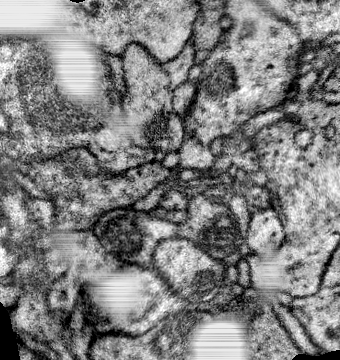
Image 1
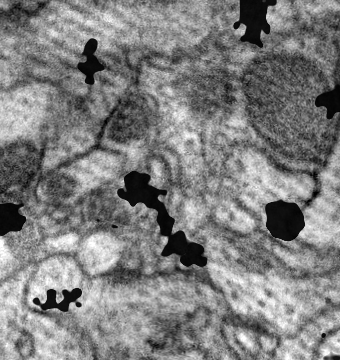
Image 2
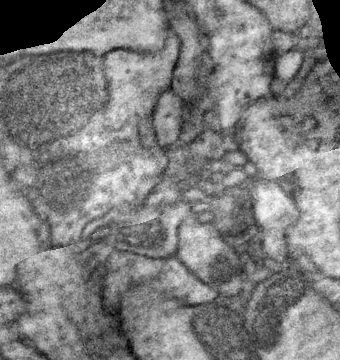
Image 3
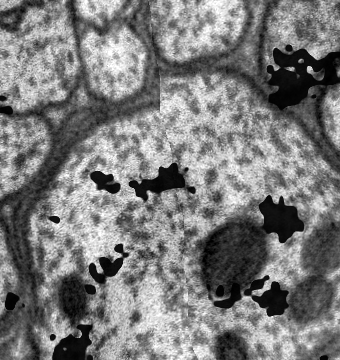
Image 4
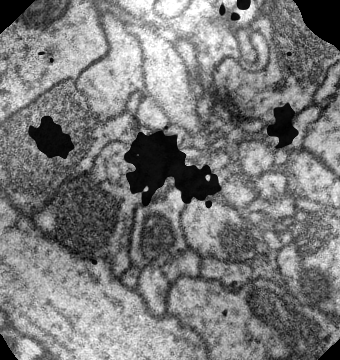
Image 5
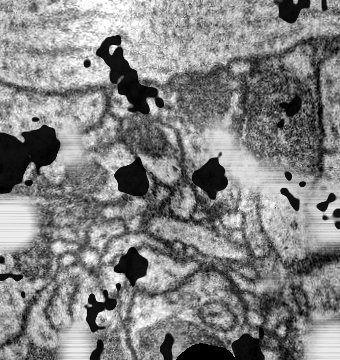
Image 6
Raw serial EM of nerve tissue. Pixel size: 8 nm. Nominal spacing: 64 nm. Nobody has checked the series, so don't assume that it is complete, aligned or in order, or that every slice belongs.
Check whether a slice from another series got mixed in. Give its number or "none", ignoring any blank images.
4

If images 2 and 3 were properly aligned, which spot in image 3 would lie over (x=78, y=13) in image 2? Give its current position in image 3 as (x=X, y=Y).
(x=47, y=315)

